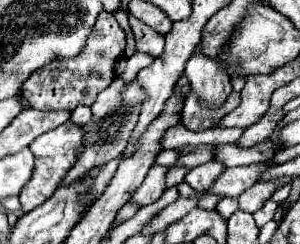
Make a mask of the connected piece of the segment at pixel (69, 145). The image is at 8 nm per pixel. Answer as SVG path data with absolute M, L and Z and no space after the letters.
M66 121L66 123L62 123L60 127L42 133L40 137L36 137L36 139L30 143L30 151L34 153L36 163L34 163L32 179L24 185L24 189L22 189L20 195L18 195L24 213L36 209L36 207L42 205L46 199L52 197L52 193L54 193L56 187L60 185L62 177L66 175L66 171L68 171L70 165L74 163L78 145L82 145L82 127L80 127L80 125L74 125L72 121Z

